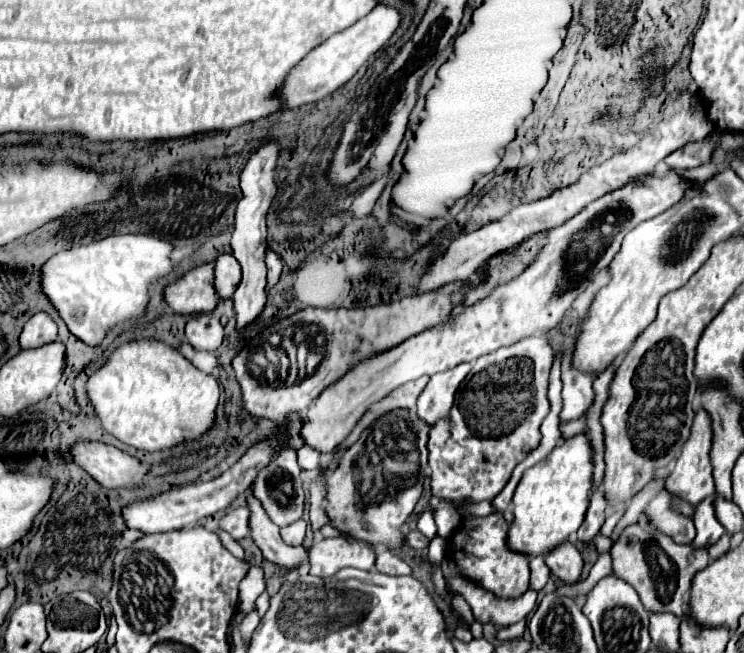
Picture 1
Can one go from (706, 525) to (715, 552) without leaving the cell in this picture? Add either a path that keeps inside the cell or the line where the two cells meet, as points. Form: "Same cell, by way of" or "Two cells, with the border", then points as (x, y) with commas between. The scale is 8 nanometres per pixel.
Two cells, with the border (707, 549), (713, 544), (716, 544), (716, 542), (718, 542), (718, 540), (720, 540), (722, 535), (724, 535), (726, 532)

